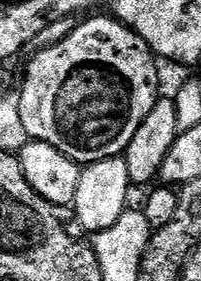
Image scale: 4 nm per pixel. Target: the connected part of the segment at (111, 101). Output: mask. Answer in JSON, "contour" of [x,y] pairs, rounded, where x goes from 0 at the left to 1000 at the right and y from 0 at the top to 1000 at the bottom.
{"contour":[[[522,57],[413,71],[338,139],[279,153],[279,167],[164,192],[129,231],[109,335],[90,331],[80,345],[144,498],[239,509],[413,594],[542,559],[612,555],[637,509],[657,509],[657,480],[697,466],[697,438],[736,423],[736,395],[756,395],[796,352],[786,246],[766,235],[776,192],[692,117],[562,57]]]}

